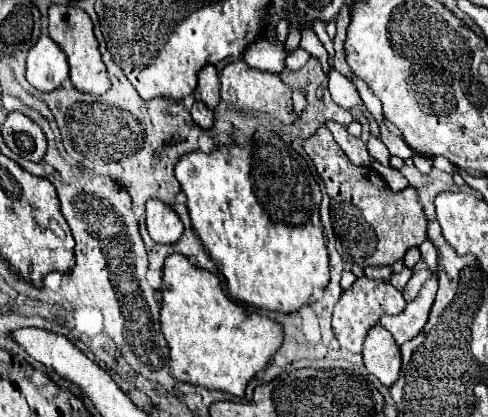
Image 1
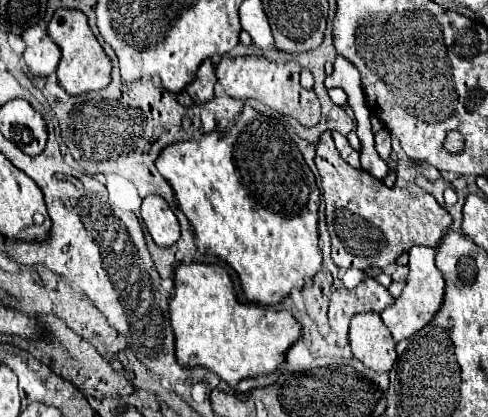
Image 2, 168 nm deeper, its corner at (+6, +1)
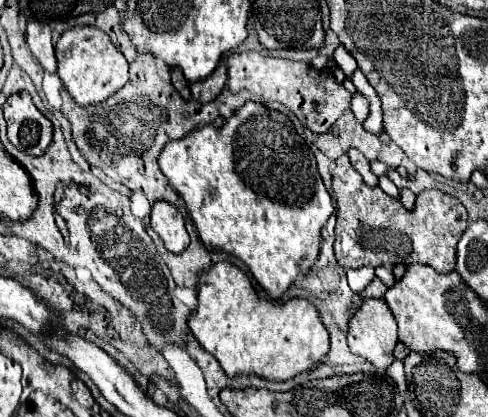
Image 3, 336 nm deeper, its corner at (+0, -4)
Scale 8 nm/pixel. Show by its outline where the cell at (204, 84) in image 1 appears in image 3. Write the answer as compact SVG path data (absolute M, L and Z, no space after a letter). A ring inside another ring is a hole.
M222 63L222 65L218 65L214 69L212 75L208 75L208 79L192 83L190 91L192 91L192 97L198 103L210 103L210 101L214 101L220 95L224 85L226 85L226 65Z

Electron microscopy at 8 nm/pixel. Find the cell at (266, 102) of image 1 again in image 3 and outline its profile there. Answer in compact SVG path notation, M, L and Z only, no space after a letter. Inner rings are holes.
M242 51L228 57L228 89L232 93L246 89L260 99L286 105L314 133L328 131L342 113L350 111L352 99L350 93L336 83L330 69L314 71L308 63L276 59L258 51Z

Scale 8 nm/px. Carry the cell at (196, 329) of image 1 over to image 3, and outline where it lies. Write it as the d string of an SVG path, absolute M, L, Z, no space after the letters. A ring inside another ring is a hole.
M220 261L200 275L198 305L188 317L188 327L200 347L218 359L228 377L258 375L286 381L314 369L330 349L328 331L308 299L296 297L286 303L260 299L250 279L228 261Z

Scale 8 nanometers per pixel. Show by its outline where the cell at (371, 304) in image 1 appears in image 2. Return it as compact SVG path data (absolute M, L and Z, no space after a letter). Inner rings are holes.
M368 278L356 288L338 288L330 298L330 328L336 332L336 344L346 346L348 344L348 324L352 316L360 312L382 312L386 306L390 306L394 298L388 294L384 286L380 286L376 280Z

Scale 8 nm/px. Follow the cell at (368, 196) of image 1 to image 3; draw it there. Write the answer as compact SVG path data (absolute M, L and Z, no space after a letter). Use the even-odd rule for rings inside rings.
M346 153L334 163L332 189L338 203L334 253L344 269L360 269L364 265L378 267L386 263L426 263L440 273L454 269L456 245L468 225L466 207L458 199L430 189L418 193L414 209L406 209L400 199L386 195L380 187L368 187L354 167L350 167Z

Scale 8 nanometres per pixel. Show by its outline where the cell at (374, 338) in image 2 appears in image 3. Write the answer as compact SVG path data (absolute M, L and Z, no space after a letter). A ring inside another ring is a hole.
M366 299L350 319L350 351L370 361L378 371L386 371L394 361L396 343L396 321L384 299Z

